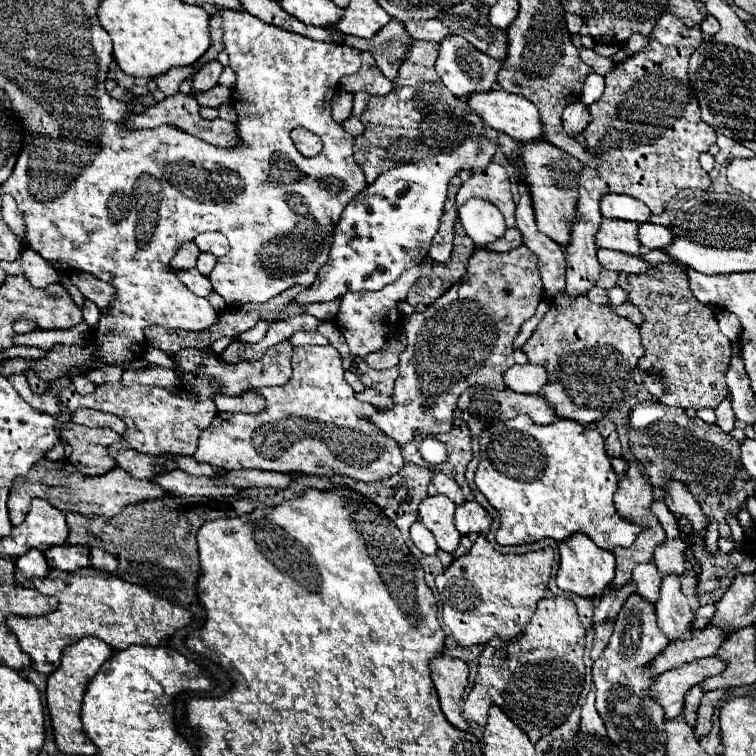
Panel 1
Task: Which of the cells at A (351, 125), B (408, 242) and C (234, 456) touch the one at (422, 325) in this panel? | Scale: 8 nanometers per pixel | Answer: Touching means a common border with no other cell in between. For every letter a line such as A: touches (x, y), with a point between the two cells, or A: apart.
A: apart
B: apart
C: touches (382, 430)

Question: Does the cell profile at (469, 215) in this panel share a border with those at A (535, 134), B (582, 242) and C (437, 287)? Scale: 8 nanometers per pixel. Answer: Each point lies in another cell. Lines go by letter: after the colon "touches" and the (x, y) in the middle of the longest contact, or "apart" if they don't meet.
A: apart
B: apart
C: touches (466, 233)

